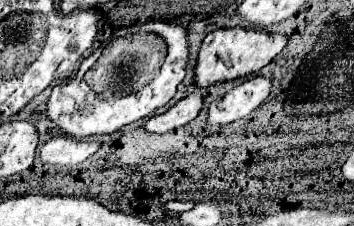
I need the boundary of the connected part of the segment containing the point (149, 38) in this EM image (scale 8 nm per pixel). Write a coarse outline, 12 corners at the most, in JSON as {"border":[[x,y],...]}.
{"border":[[145,22],[53,88],[71,138],[163,108],[185,78],[185,28]]}

